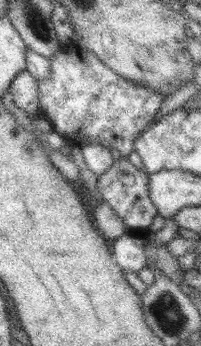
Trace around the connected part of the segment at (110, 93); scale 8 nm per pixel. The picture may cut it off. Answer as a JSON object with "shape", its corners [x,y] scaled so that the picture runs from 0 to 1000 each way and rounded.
{"shape":[[[363,116],[274,150],[249,168],[239,225],[179,234],[209,335],[249,353],[264,376],[303,387],[348,416],[507,413],[572,428],[607,454],[627,454],[657,436],[672,399],[736,364],[826,275],[607,228],[577,211],[557,211],[557,202],[517,191],[488,168],[468,168],[468,156],[448,156],[408,133],[378,139],[378,127],[393,121]]]}

